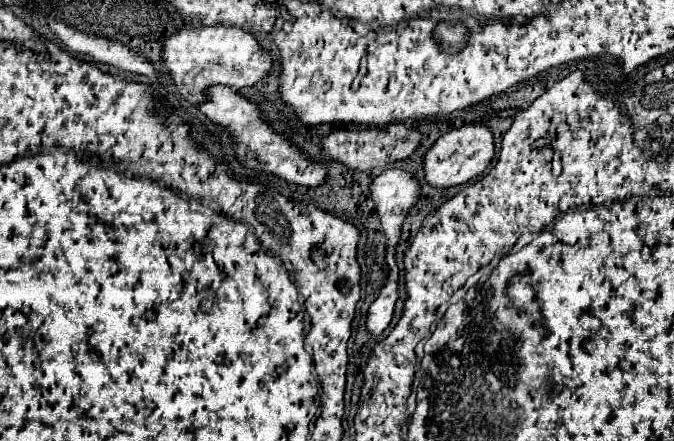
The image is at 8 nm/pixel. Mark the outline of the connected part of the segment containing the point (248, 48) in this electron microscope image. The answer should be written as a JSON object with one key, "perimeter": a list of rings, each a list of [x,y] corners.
{"perimeter":[[[230,26],[184,28],[166,40],[162,54],[164,54],[164,68],[172,74],[176,88],[192,104],[200,104],[208,100],[206,90],[214,84],[250,88],[260,80],[268,78],[272,70],[270,50],[262,46],[254,46],[252,34]]]}

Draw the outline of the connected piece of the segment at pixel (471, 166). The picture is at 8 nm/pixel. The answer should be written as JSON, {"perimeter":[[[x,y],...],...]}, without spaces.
{"perimeter":[[[468,124],[440,136],[424,158],[426,180],[436,188],[452,188],[480,176],[494,158],[494,134],[486,126]]]}

